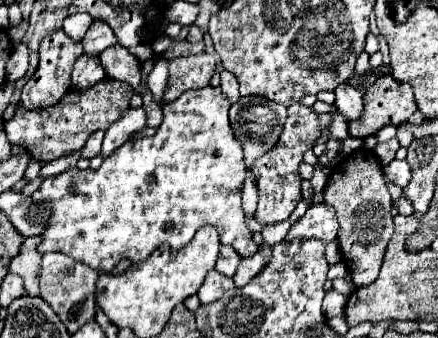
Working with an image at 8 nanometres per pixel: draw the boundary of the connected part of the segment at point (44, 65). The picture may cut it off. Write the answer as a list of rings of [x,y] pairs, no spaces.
[[[54,32],[52,36],[44,38],[42,46],[40,46],[40,64],[38,64],[38,70],[36,70],[34,78],[30,78],[28,84],[22,90],[20,102],[24,104],[24,108],[40,110],[40,108],[46,108],[50,104],[56,104],[62,98],[62,94],[66,94],[66,90],[70,88],[72,66],[74,66],[74,62],[82,54],[84,54],[82,46],[78,42],[74,42],[72,38],[64,36],[64,32]]]

